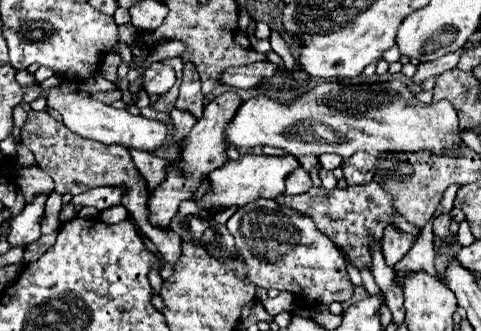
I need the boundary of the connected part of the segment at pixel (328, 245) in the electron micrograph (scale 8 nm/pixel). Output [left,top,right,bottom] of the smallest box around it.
[226,200,354,304]

